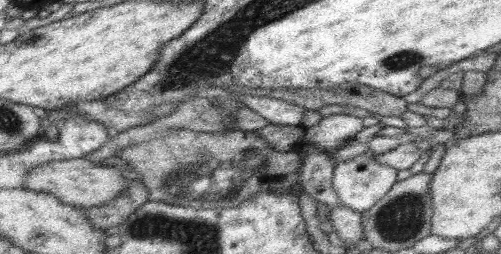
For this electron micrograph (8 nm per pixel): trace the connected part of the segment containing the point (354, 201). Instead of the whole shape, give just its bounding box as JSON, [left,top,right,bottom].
[332,150,396,213]

